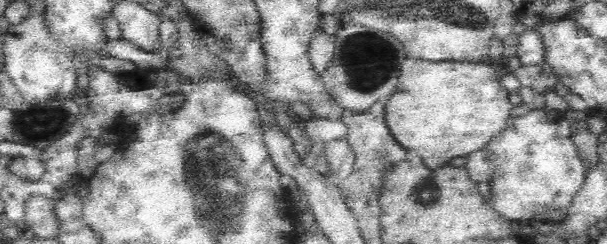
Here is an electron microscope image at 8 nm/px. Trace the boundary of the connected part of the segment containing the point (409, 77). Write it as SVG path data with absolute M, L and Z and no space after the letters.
M410 57L402 63L396 91L384 101L384 109L394 141L406 149L416 149L416 157L422 159L428 169L440 169L454 157L468 157L472 151L484 149L492 137L506 129L504 123L510 119L514 105L508 99L508 89L502 89L502 81L488 61L424 61Z

